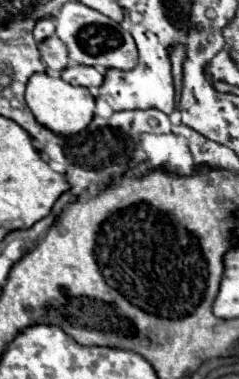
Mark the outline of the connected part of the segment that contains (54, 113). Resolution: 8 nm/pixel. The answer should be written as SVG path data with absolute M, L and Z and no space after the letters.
M34 73L26 85L26 103L34 113L36 121L58 135L74 135L86 129L94 117L94 97L86 87L74 87L60 77L50 77L46 73Z

